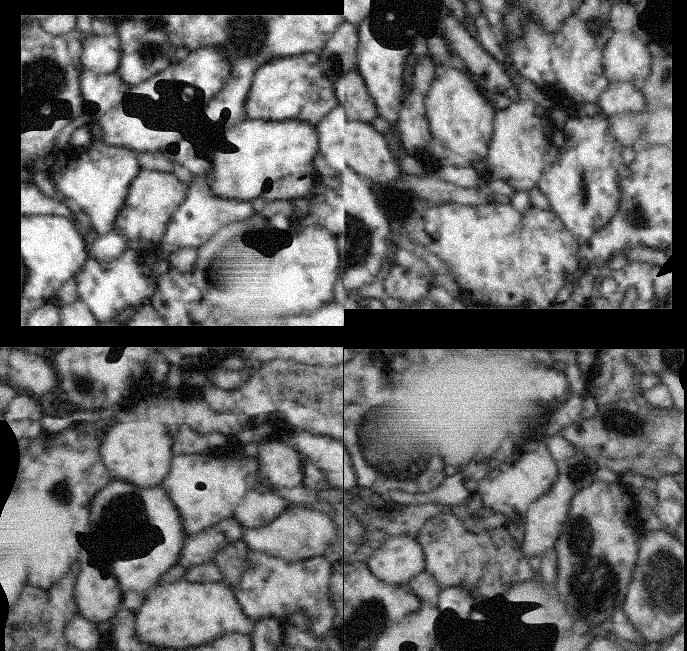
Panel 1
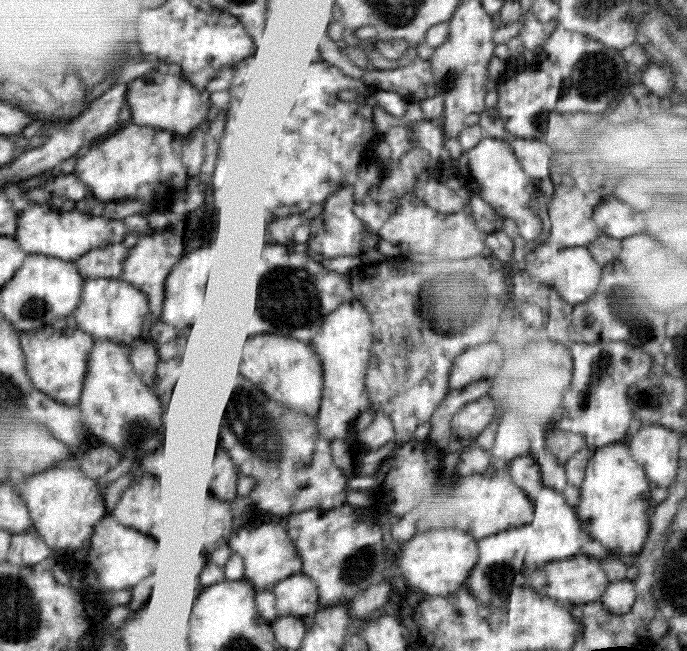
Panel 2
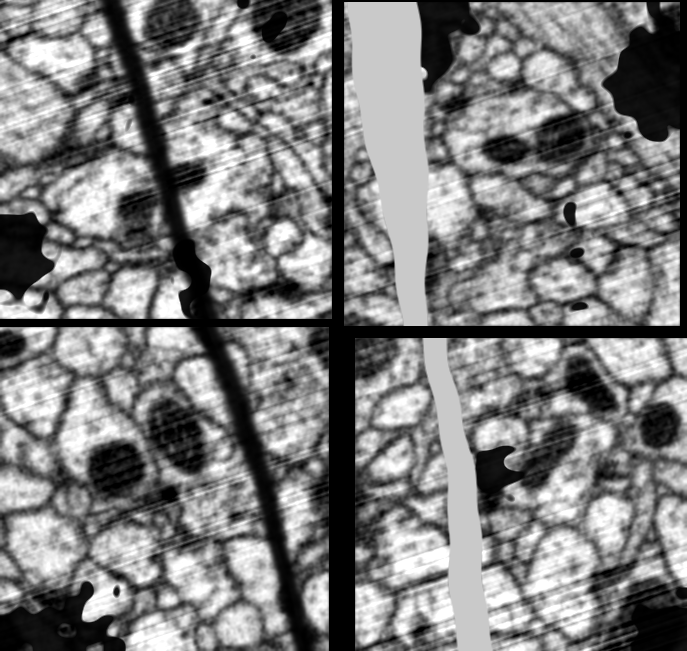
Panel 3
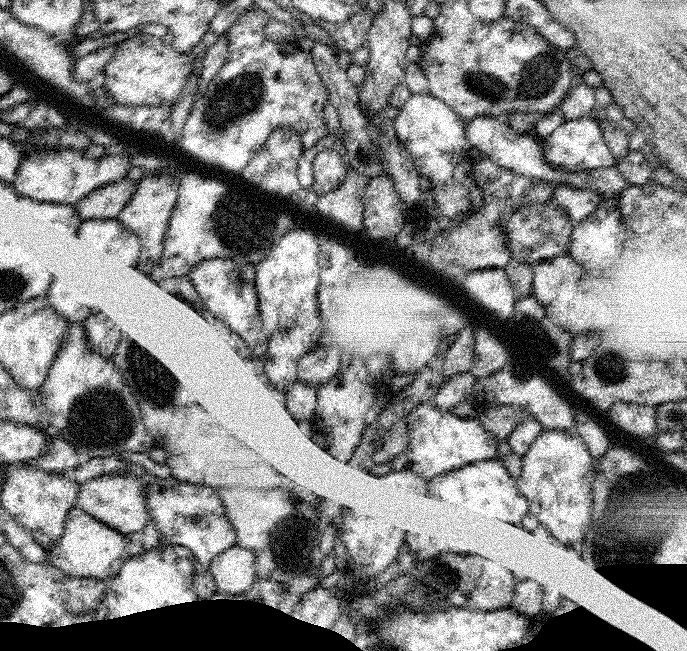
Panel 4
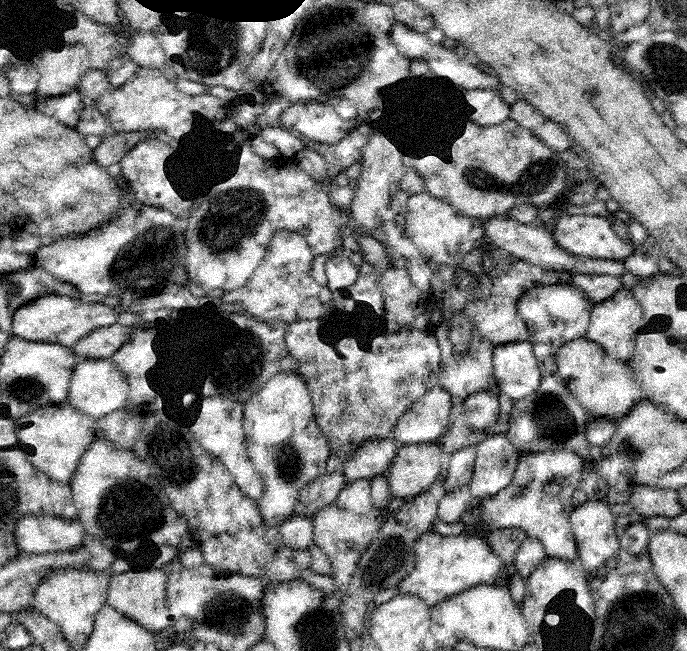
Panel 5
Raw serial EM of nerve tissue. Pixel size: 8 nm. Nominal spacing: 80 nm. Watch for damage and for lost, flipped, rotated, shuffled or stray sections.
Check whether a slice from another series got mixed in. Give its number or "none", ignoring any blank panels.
none

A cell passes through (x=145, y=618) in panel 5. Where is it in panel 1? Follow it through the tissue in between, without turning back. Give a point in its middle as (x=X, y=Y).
(x=154, y=196)

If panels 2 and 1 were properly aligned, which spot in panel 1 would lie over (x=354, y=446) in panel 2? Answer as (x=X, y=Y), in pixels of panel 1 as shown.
(x=209, y=358)

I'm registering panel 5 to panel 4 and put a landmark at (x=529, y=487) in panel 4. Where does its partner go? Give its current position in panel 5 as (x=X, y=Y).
(x=530, y=610)

